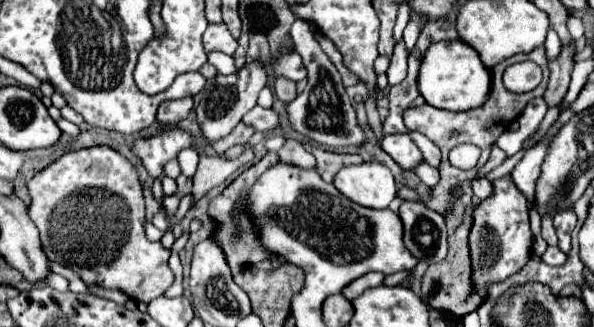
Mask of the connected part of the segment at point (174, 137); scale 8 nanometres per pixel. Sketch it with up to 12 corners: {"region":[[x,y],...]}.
{"region":[[179,127],[139,139],[133,153],[153,179],[163,165],[191,147],[191,135]]}

